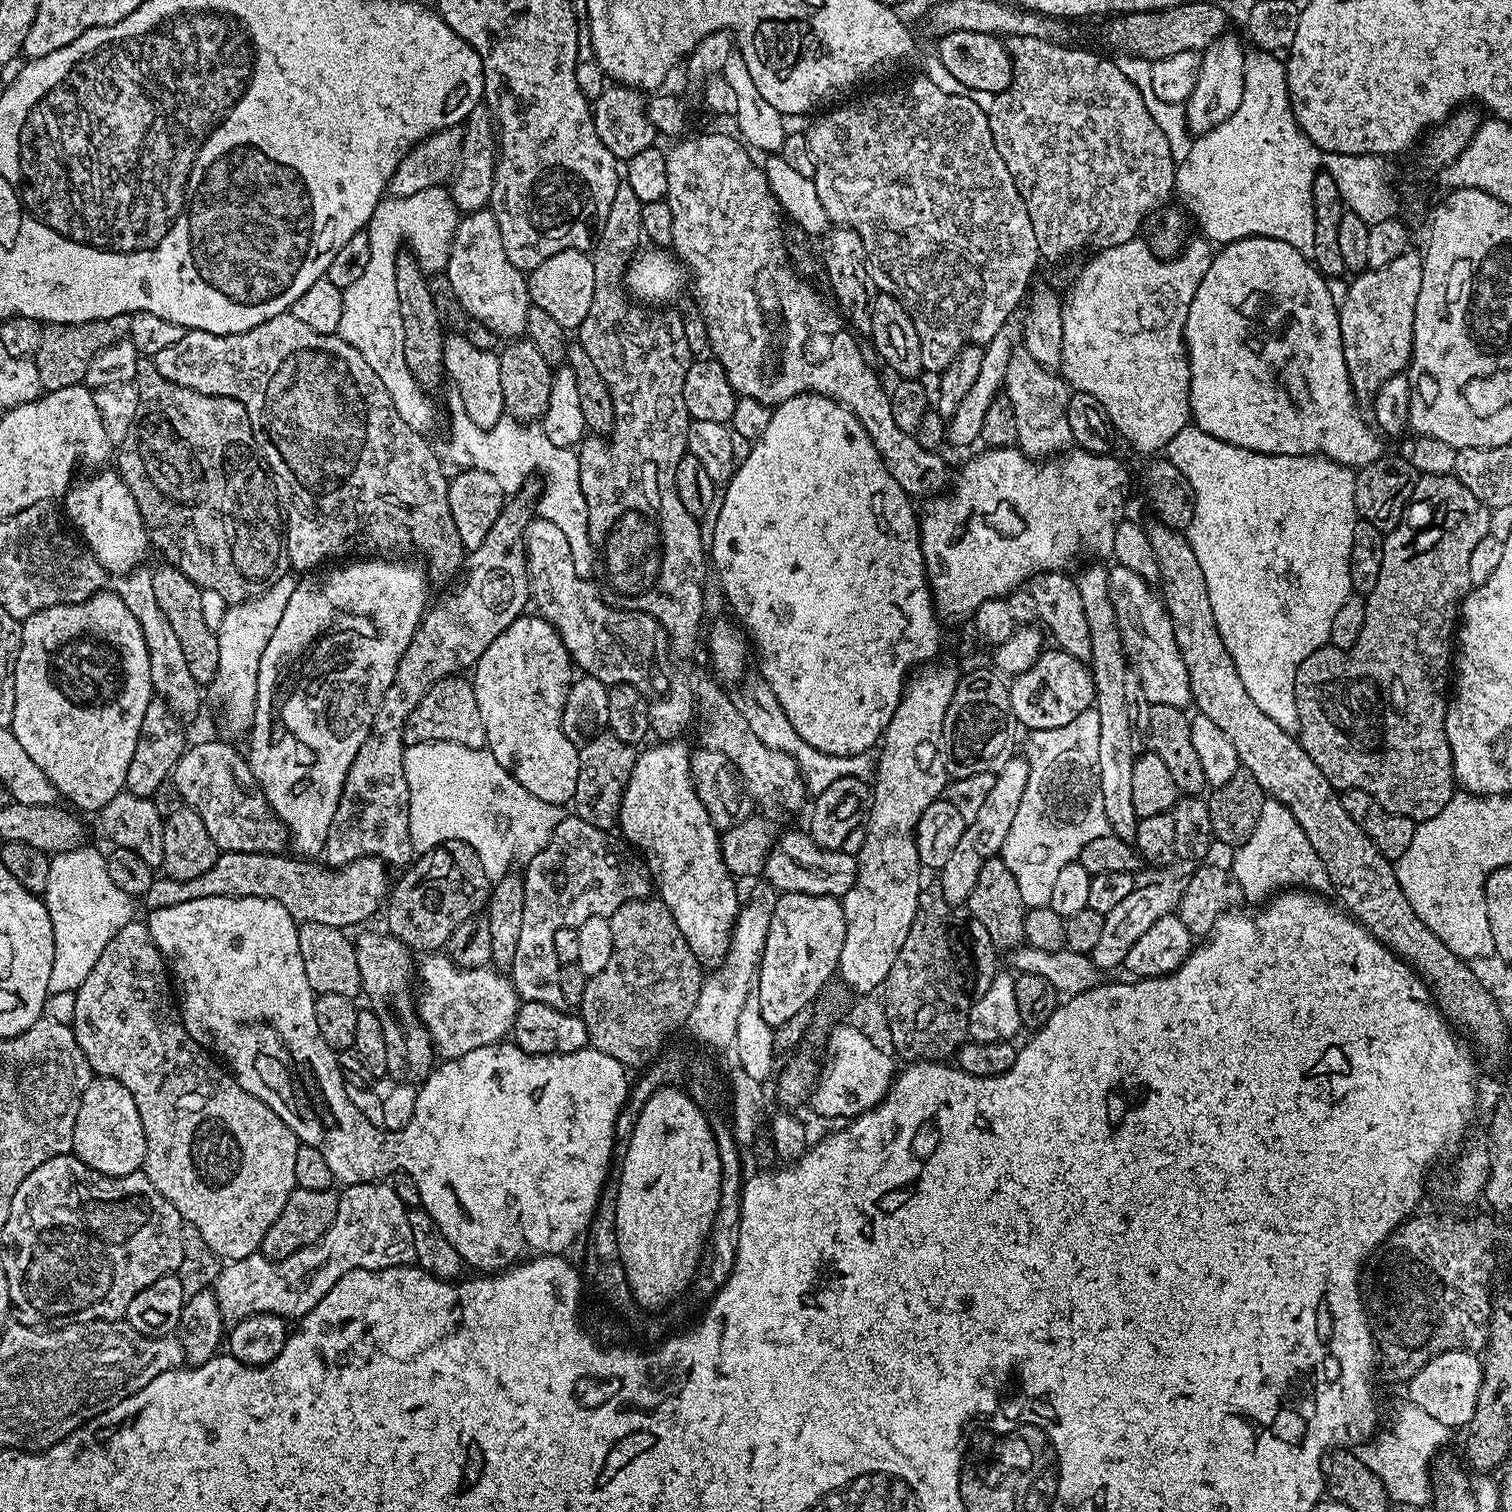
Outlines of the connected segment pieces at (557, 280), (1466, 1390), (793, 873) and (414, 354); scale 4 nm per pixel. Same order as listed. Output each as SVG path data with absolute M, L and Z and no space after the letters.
M577 248L562 250L527 273L526 279L531 306L550 314L565 330L579 329L586 314L590 314L590 302L594 302L594 266L588 252L580 252Z
M1467 1350L1437 1352L1407 1382L1407 1399L1417 1408L1426 1410L1430 1418L1438 1418L1438 1422L1442 1422L1450 1430L1460 1427L1463 1429L1474 1418L1482 1382L1483 1366L1477 1353Z
M807 831L788 832L779 837L772 852L764 863L763 879L777 893L801 892L815 896L842 898L851 890L856 881L857 857L841 851L828 851L820 848Z
M401 250L396 255L396 303L398 305L398 346L406 358L406 366L416 383L425 390L432 390L432 387L441 379L445 379L444 371L444 337L446 330L438 322L438 313L434 311L434 298L428 289L428 276L420 269L421 261L410 250Z

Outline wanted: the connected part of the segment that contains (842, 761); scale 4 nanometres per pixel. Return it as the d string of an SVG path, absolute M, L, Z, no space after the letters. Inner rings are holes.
M747 675L745 680L739 683L738 690L740 691L740 708L744 708L744 717L750 730L754 730L754 734L758 734L758 738L762 738L766 746L770 746L776 752L783 752L794 761L804 781L804 787L809 793L823 792L832 782L847 776L856 776L862 781L867 781L873 775L874 760L871 755L831 756L814 750L814 746L802 742L794 726L790 726L782 706L778 706L778 700L774 698L773 691L764 680L760 679L759 675Z

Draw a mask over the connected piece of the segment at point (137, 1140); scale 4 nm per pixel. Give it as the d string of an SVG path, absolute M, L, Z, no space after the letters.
M102 1076L83 1085L72 1152L86 1166L107 1176L125 1176L143 1169L146 1134L142 1130L142 1118L138 1118L138 1106L134 1106L134 1098L130 1098L130 1090L122 1082Z

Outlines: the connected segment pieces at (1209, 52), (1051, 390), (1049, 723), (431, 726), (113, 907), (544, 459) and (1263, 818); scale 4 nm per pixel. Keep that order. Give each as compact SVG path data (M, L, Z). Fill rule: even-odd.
M1231 34L1220 36L1211 46L1205 48L1200 57L1198 80L1194 90L1183 105L1184 120L1189 133L1203 134L1216 128L1238 108L1244 89L1244 57L1246 55L1237 38Z
M1013 351L1006 366L1003 391L1014 410L1014 416L1020 416L1016 444L1024 455L1044 458L1044 448L1054 448L1058 452L1064 450L1064 440L1070 440L1068 433L1071 432L1070 422L1064 424L1064 419L1068 417L1070 389L1055 371L1034 362L1034 358L1030 358L1030 354L1026 351ZM1036 424L1044 424L1044 428L1048 428L1048 432L1044 432L1040 440L1036 440ZM1060 436L1064 436L1064 440L1060 440Z
M1056 646L1041 651L1039 658L1022 675L1011 681L1008 693L1017 725L1028 730L1054 730L1074 722L1078 714L1093 707L1096 688L1092 681L1089 665L1083 660L1072 657Z
M459 675L448 676L427 686L403 731L405 745L421 744L424 740L441 740L467 748L485 747L482 714L478 714L474 690L467 679L462 679Z
M91 846L57 852L50 859L50 878L46 878L42 899L54 930L54 958L48 987L51 994L78 991L114 934L118 934L122 926L133 923L133 897L122 894L122 890L114 886L110 870L106 870L107 861L103 851L100 853Z
M459 406L453 408L452 448L456 451L456 460L460 463L460 466L471 466L478 470L486 470L486 474L494 474L495 481L498 482L498 486L502 486L502 490L506 494L520 492L532 480L531 476L535 472L541 472L544 475L544 490L542 486L542 491L534 504L534 508L540 511L537 512L539 519L554 522L554 526L558 526L558 530L562 530L566 534L566 540L569 542L570 554L573 555L574 568L577 570L578 576L591 577L593 575L591 572L592 560L594 564L594 553L583 520L585 518L586 498L582 494L582 486L580 485L579 455L575 451L554 446L550 442L550 438L546 438L544 429L539 423L515 420L512 416L505 414L493 428L483 430L478 426L474 426L474 422L470 422L464 408Z
M1265 799L1262 814L1258 814L1258 826L1254 826L1254 834L1250 834L1250 838L1246 838L1246 842L1239 845L1235 852L1230 871L1238 882L1243 899L1256 904L1252 906L1263 905L1281 890L1311 890L1317 894L1329 891L1326 866L1322 866L1322 858L1314 854L1314 846L1310 846L1306 830L1298 826L1294 814L1290 814L1286 806L1274 799Z

